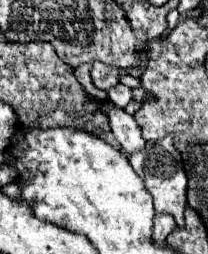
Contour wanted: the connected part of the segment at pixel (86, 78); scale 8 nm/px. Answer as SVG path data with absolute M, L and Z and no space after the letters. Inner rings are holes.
M86 63L76 68L74 74L78 82L84 86L84 89L88 92L88 94L101 99L107 98L108 94L106 91L100 90L93 85L92 80L90 79L91 69L91 64Z

